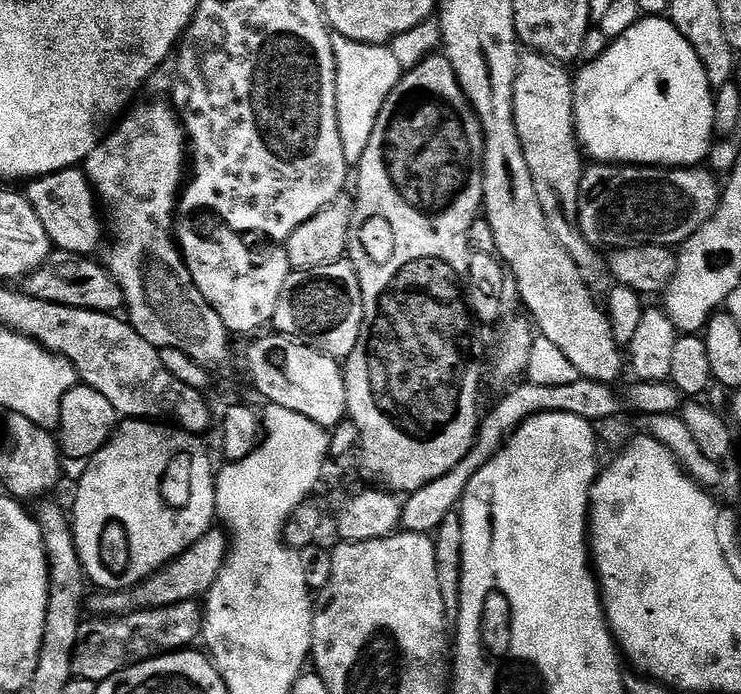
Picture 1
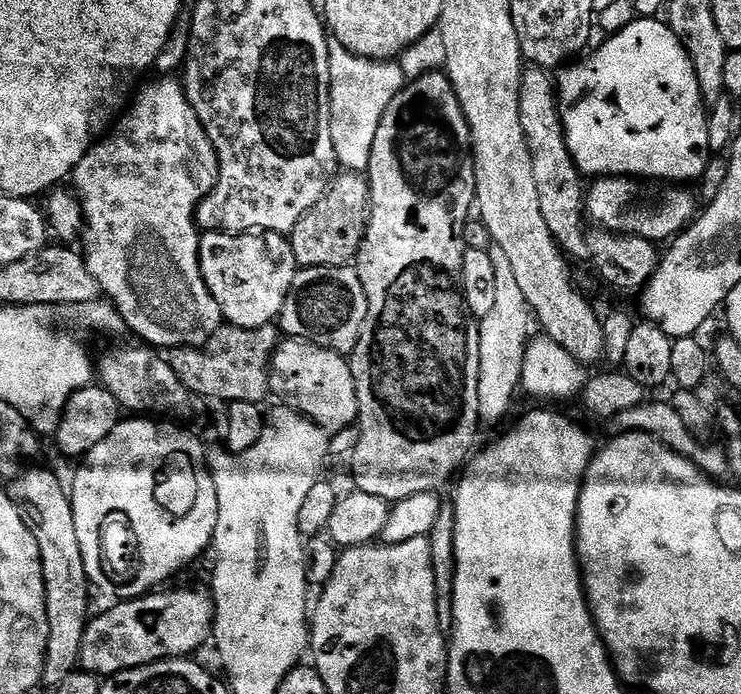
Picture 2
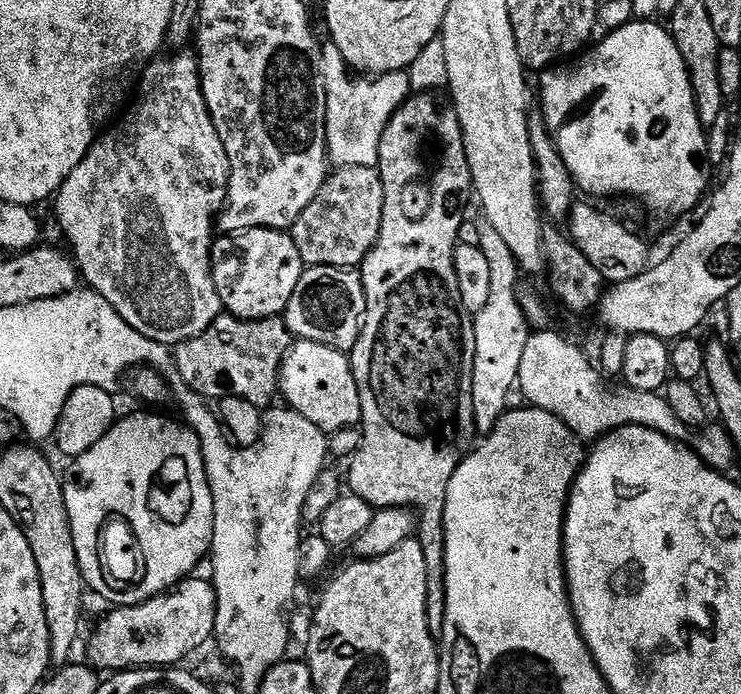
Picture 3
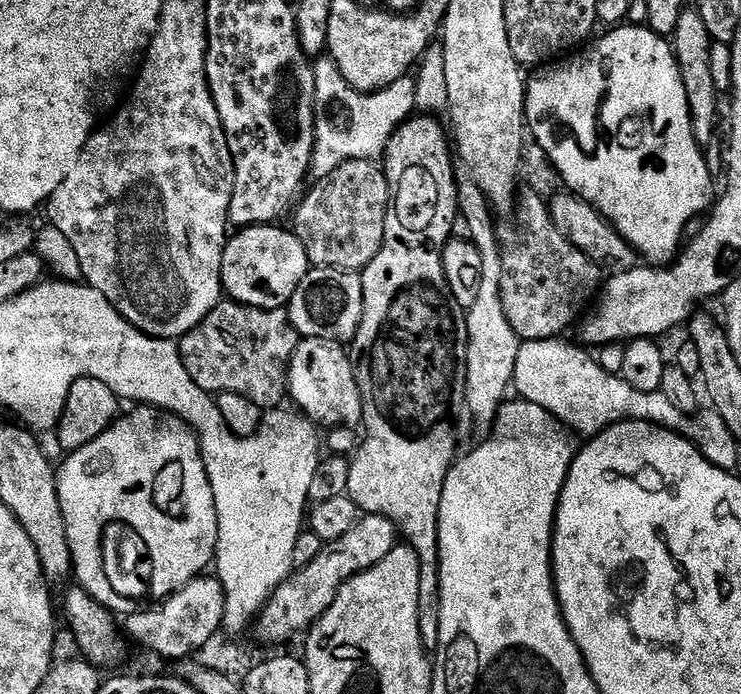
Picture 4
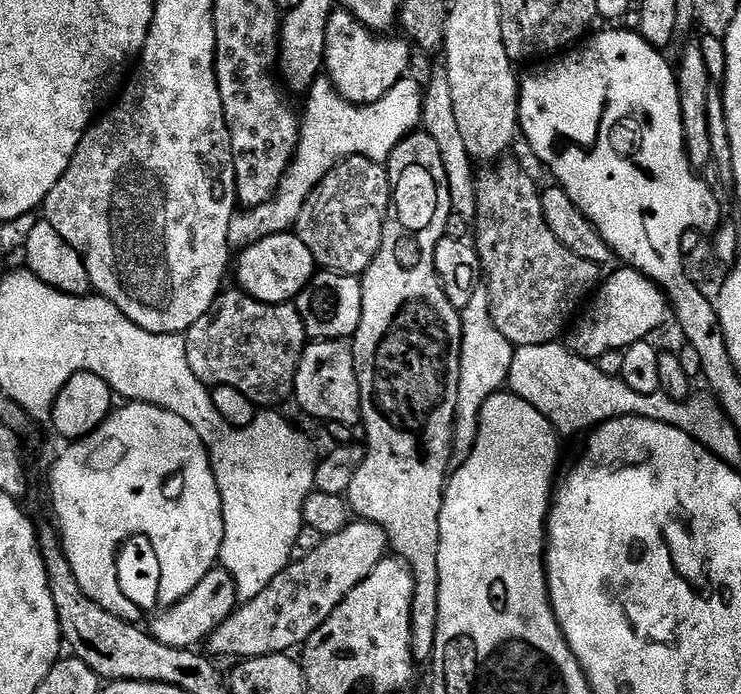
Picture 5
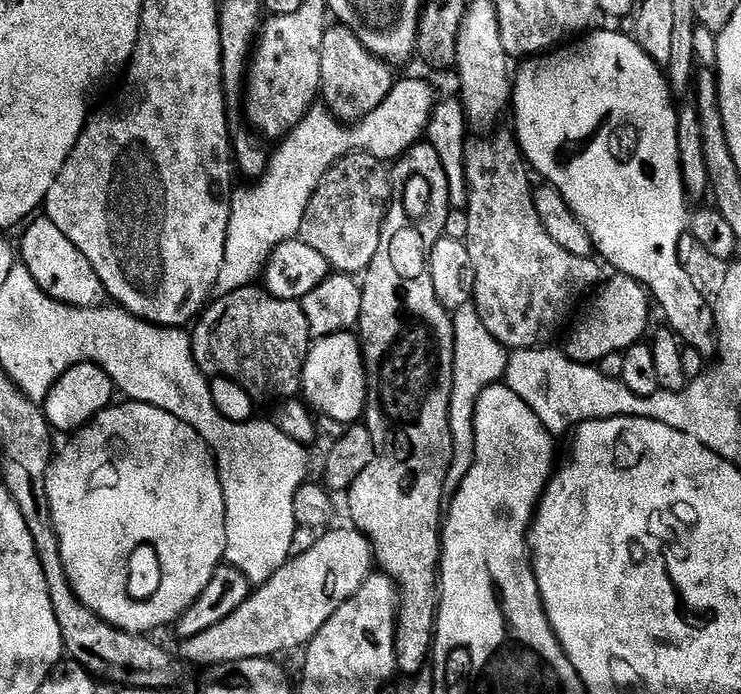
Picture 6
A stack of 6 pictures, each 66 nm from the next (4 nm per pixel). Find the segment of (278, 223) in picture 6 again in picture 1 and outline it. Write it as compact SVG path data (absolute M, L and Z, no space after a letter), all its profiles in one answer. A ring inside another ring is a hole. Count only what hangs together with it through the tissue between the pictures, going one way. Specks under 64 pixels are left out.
M333 35L332 49L336 63L336 97L338 98L338 134L342 134L342 150L349 165L359 165L370 134L374 134L374 122L382 110L382 102L398 86L402 69L394 59L388 44L367 44L345 36Z

